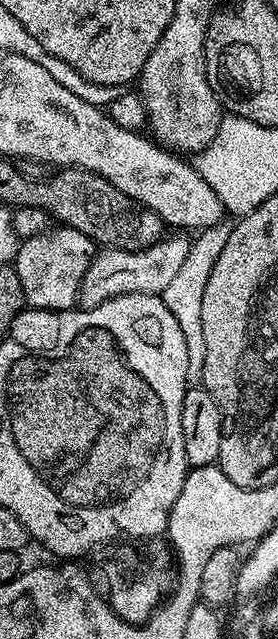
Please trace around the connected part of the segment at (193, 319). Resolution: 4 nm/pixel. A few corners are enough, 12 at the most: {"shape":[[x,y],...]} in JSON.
{"shape":[[231,224],[203,227],[161,293],[188,345],[190,379],[201,380],[200,300]]}

